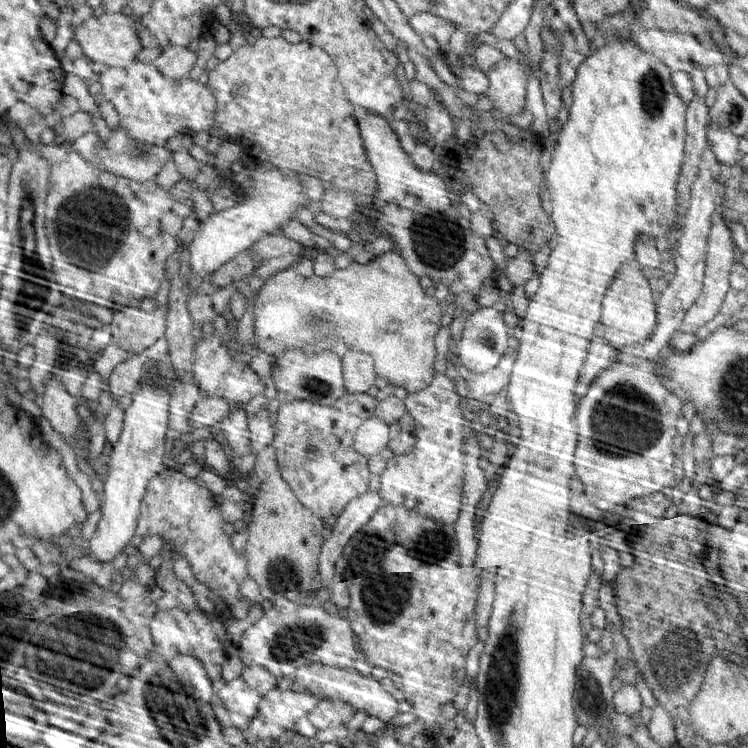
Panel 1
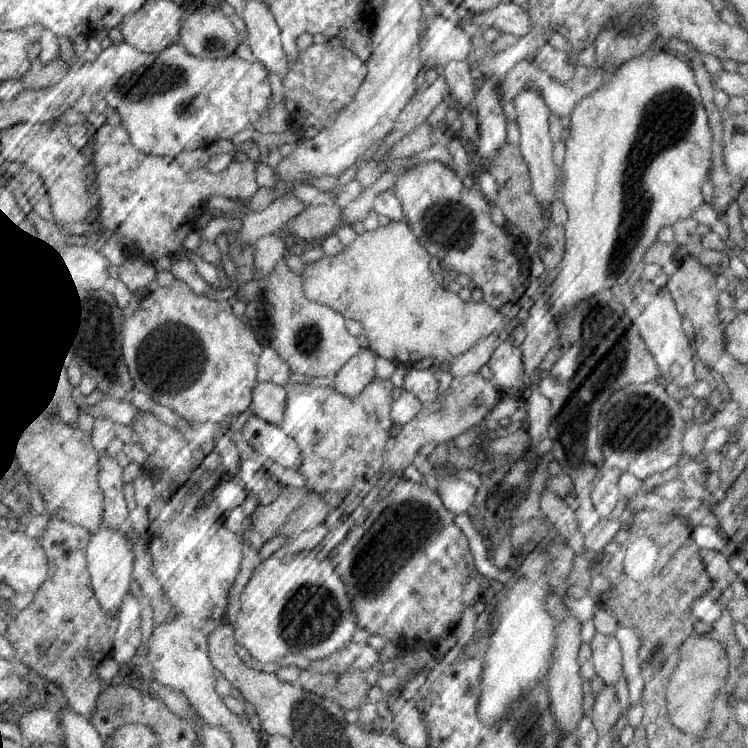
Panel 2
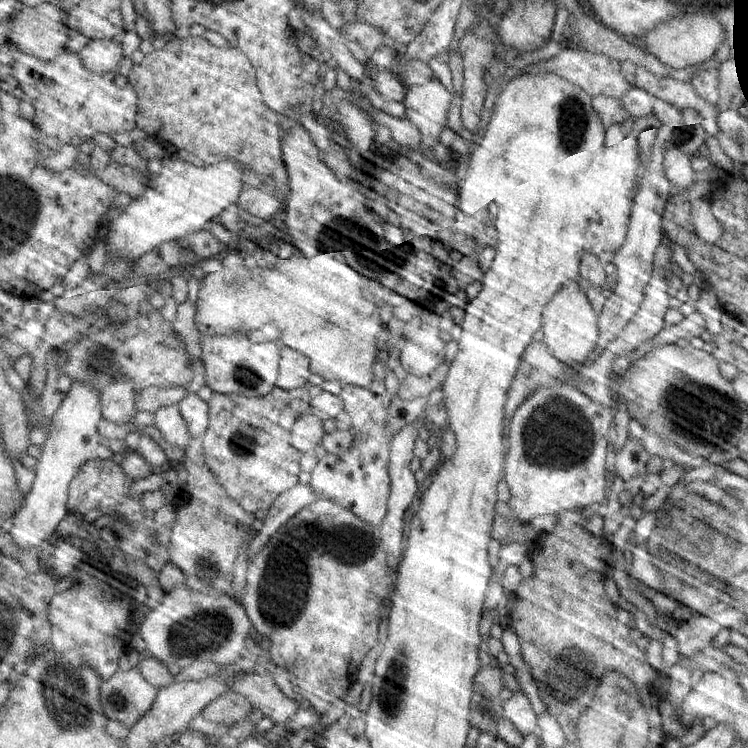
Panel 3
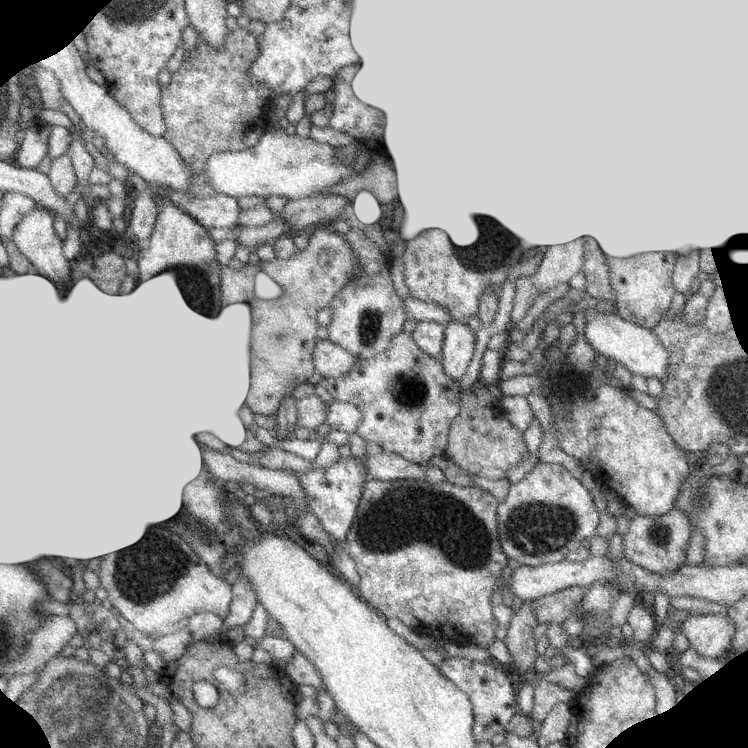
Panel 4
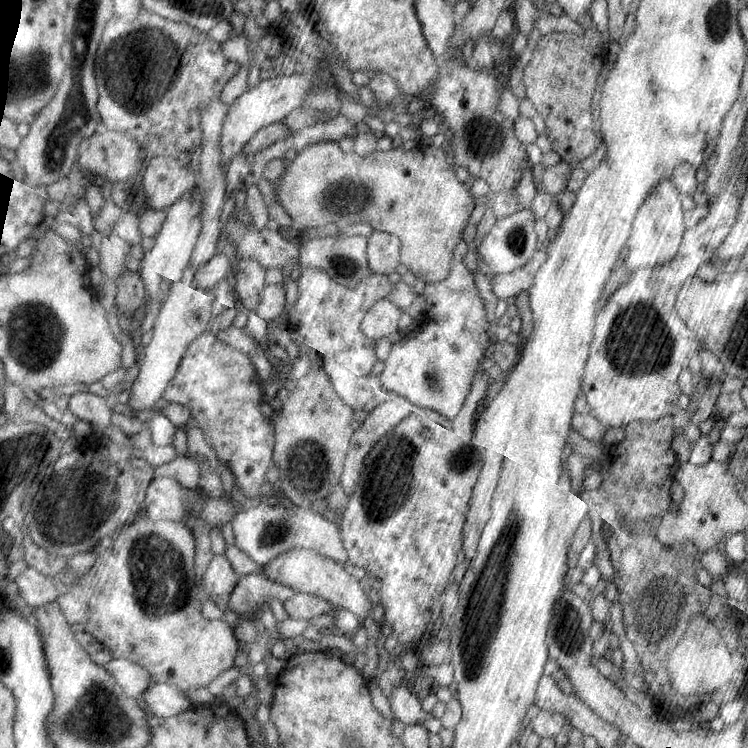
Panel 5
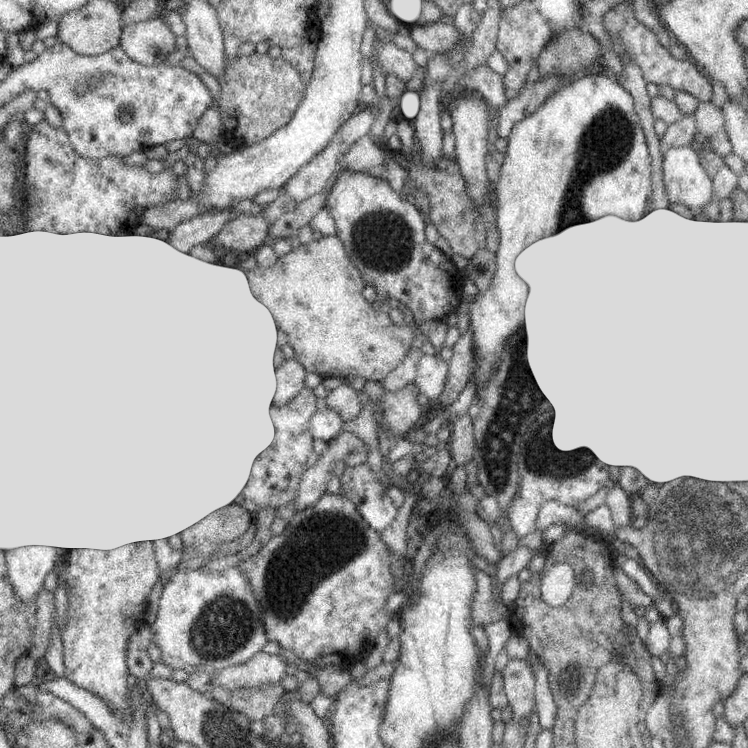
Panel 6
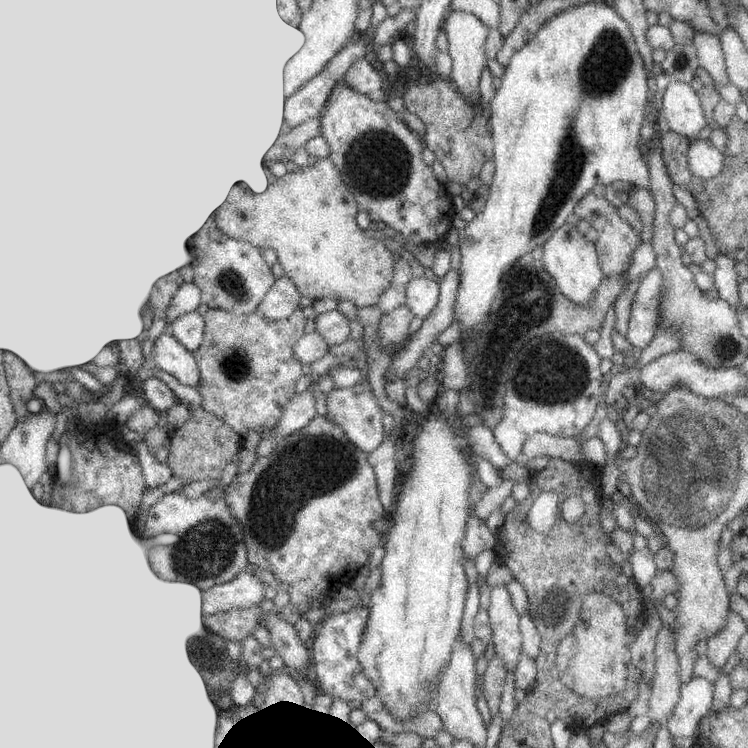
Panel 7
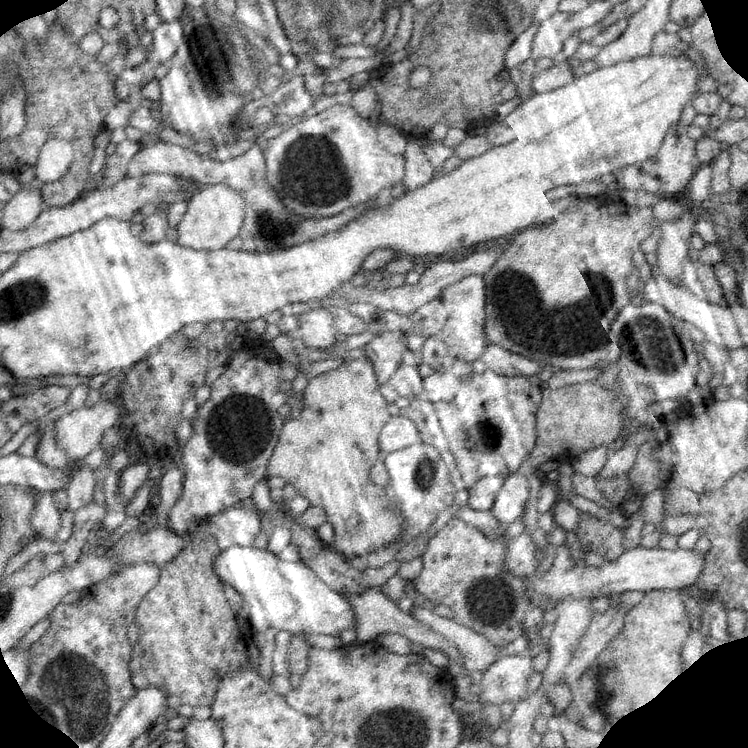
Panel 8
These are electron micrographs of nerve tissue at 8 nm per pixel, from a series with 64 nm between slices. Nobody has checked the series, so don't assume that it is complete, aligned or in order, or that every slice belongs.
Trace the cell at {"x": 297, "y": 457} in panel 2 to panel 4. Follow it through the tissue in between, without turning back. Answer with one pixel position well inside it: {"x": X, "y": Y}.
{"x": 458, "y": 343}

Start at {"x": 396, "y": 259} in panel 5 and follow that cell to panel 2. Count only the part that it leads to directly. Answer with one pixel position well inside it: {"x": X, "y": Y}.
{"x": 359, "y": 374}

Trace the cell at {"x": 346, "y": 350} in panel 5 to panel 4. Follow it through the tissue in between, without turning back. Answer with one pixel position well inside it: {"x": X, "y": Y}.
{"x": 406, "y": 404}

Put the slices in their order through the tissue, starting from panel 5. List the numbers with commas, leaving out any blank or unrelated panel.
5, 1, 3, 8, 4, 7, 6, 2

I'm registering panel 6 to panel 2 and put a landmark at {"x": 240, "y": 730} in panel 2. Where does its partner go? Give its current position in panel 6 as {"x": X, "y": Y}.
{"x": 150, "y": 736}

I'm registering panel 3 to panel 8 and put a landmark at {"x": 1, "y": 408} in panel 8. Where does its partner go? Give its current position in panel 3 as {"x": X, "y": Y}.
{"x": 492, "y": 58}

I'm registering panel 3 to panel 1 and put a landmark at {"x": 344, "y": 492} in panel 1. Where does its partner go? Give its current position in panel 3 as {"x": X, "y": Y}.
{"x": 273, "y": 486}

